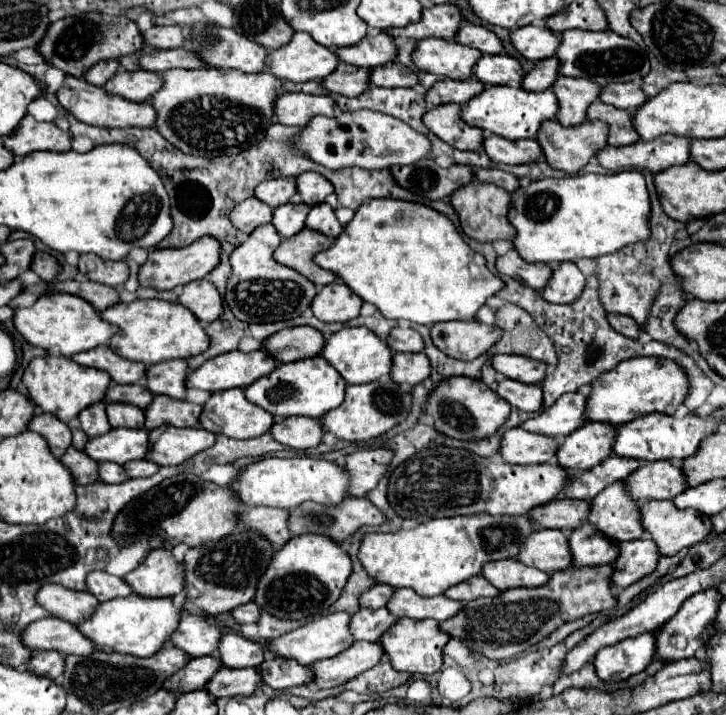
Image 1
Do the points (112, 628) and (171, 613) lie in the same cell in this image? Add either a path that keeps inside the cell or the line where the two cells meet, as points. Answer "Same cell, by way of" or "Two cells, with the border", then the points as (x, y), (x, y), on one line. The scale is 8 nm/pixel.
Same cell, by way of (118, 619), (132, 626)

